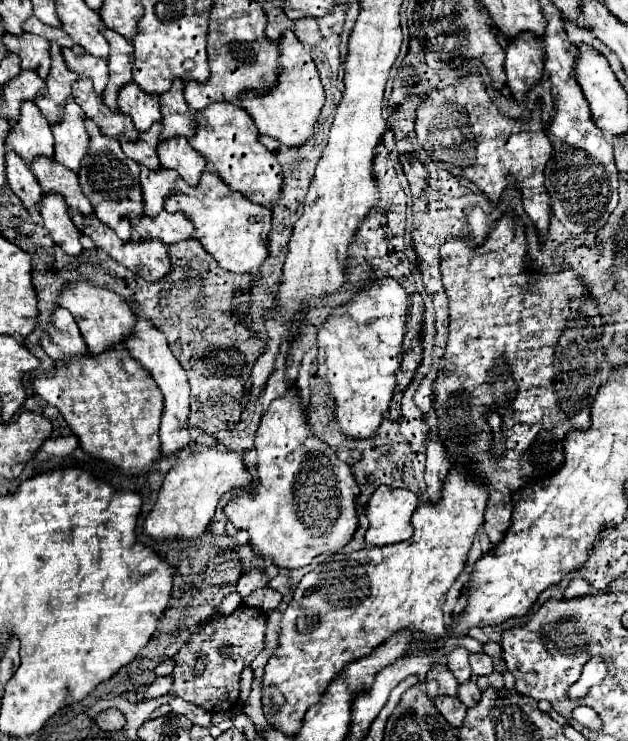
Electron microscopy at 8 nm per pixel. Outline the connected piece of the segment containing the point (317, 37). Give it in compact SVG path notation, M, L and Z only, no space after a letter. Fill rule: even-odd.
M312 17L301 18L295 21L294 33L300 42L316 46L321 40L322 35L316 20Z

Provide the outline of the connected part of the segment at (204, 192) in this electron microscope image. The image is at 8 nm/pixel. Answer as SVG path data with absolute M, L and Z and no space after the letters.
M204 170L196 186L186 184L182 178L166 200L166 210L182 210L194 222L194 238L200 240L206 252L214 256L220 268L236 274L254 274L268 258L264 230L272 224L272 212L260 204L246 200L240 192L228 190L228 186L212 172Z

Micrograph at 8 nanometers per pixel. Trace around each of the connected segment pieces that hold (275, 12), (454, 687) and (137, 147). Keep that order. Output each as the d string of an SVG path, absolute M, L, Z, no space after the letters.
M268 4L264 6L266 8L266 14L268 14L268 28L266 28L266 34L272 42L280 42L282 38L282 32L292 28L292 20L286 16L284 8L282 6L274 6L274 4Z
M432 666L426 674L426 692L432 696L458 696L458 684L446 666Z
M154 124L148 132L140 134L136 142L122 140L120 142L122 150L126 152L126 156L130 156L140 166L146 166L150 170L158 170L160 162L158 162L156 146L158 146L158 134L160 134L160 130L162 130L162 124Z

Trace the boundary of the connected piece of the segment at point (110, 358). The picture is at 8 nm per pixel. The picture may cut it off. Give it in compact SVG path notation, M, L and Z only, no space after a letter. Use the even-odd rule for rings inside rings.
M116 348L98 358L84 356L58 364L52 374L34 378L34 390L64 416L78 438L78 447L82 446L88 456L110 462L124 474L148 470L162 456L158 430L164 398L156 382L134 362L128 350Z

